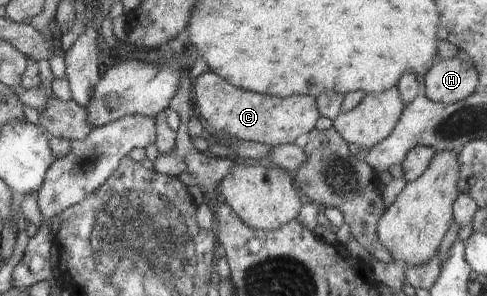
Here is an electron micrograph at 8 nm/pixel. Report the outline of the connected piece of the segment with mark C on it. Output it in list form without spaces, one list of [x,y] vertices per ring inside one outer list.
[[[212,70],[200,74],[192,87],[194,108],[200,111],[218,133],[225,133],[238,140],[260,142],[274,147],[282,144],[294,144],[294,141],[312,131],[320,119],[317,103],[312,97],[291,95],[281,98],[257,94],[237,88]]]

